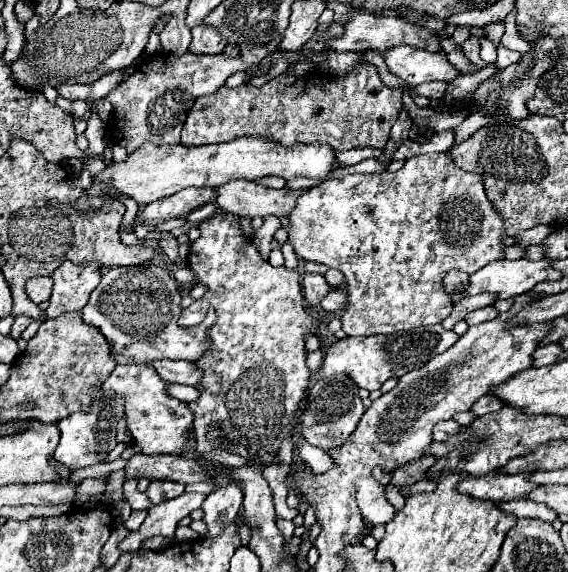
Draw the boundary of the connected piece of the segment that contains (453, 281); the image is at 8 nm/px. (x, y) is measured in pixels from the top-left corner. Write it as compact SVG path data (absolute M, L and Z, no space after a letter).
M457 269L449 271L449 273L445 275L445 279L443 279L447 293L455 293L455 289L457 289L459 285L465 285L465 283L467 283L467 277L469 277L469 275L463 273L463 271L457 271Z

